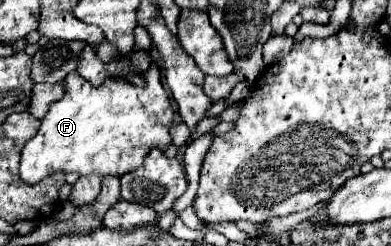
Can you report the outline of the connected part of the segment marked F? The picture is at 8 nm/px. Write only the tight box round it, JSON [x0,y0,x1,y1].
[21,65,171,185]

